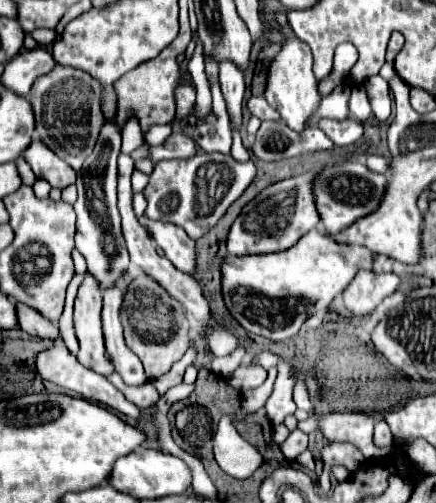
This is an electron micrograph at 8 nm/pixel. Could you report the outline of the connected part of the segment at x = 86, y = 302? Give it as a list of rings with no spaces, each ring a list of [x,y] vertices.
[[[85,273],[75,297],[75,333],[79,339],[79,363],[109,377],[115,369],[107,359],[101,333],[101,289],[99,281]]]

